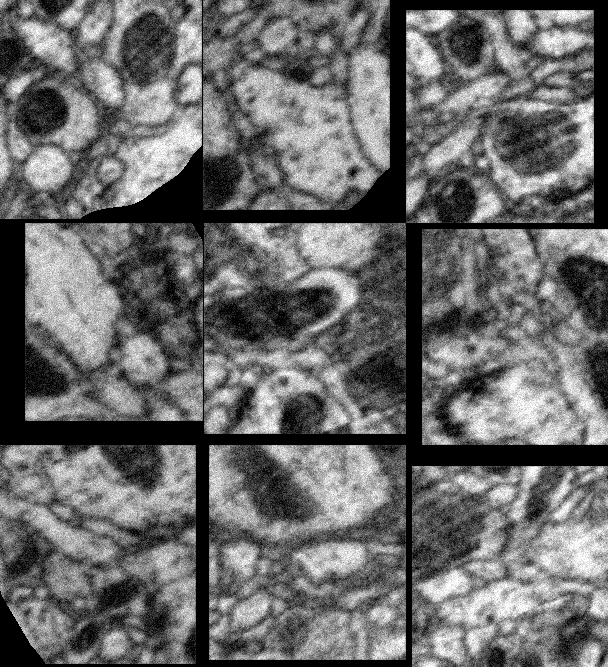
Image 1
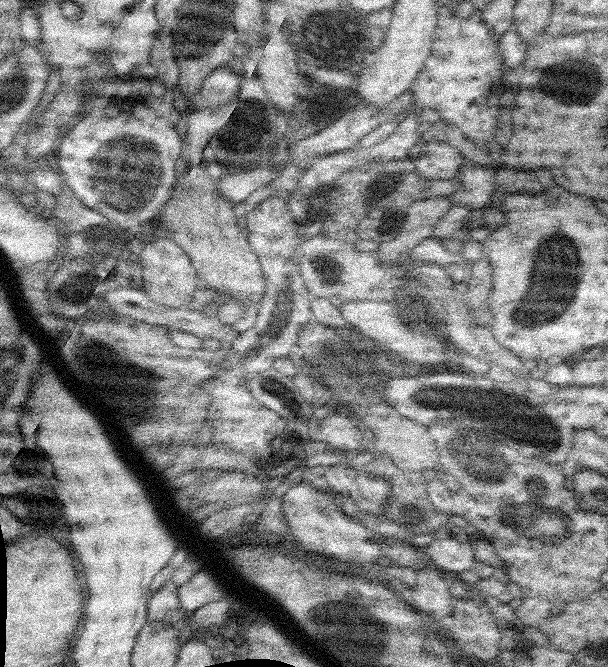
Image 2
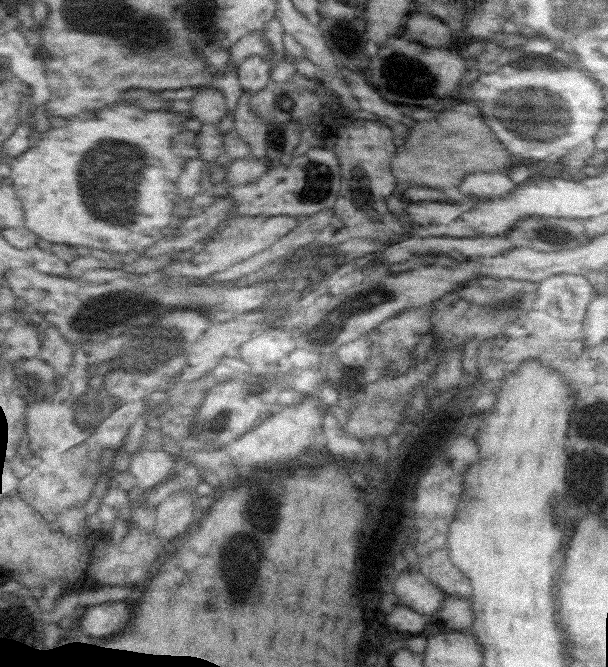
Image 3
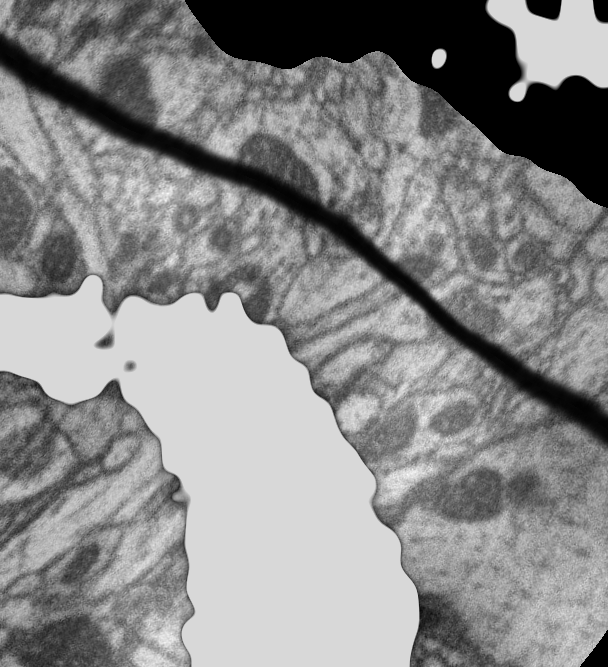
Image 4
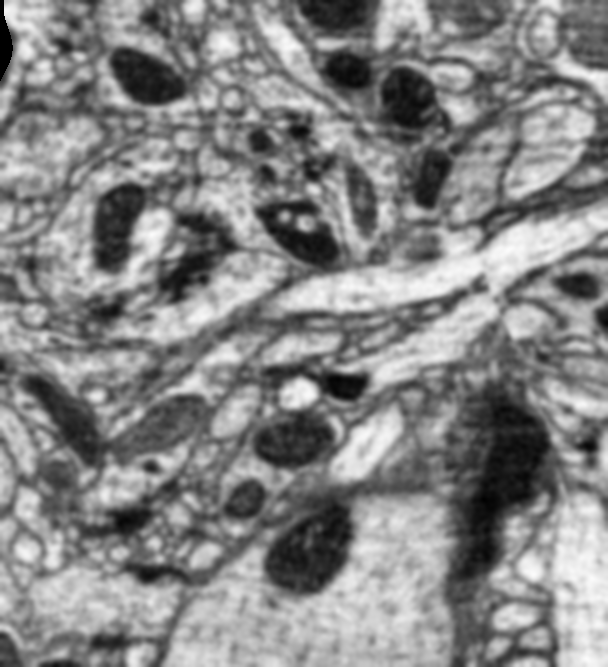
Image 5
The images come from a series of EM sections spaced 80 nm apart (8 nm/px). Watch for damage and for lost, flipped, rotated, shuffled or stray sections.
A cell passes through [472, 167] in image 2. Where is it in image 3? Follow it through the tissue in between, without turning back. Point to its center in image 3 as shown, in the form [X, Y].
[209, 106]

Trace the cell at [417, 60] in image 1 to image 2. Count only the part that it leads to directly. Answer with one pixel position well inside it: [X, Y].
[168, 276]

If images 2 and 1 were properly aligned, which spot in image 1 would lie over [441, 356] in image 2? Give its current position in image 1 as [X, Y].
[342, 339]

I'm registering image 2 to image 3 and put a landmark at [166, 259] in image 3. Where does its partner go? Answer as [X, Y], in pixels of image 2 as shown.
[477, 350]

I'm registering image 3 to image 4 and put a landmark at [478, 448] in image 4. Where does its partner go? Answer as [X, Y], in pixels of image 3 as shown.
[225, 476]

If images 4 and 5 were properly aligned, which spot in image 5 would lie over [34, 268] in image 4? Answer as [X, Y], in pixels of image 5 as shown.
[364, 53]

